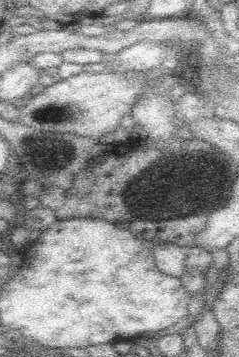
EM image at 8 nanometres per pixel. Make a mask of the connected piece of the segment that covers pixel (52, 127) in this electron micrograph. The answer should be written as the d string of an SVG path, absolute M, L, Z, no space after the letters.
M80 73L58 81L46 87L36 97L28 97L28 101L21 101L16 105L17 121L24 125L31 125L38 131L75 133L79 136L88 136L104 141L108 139L116 128L129 120L132 105L136 103L140 93L140 83L118 77L114 73Z

